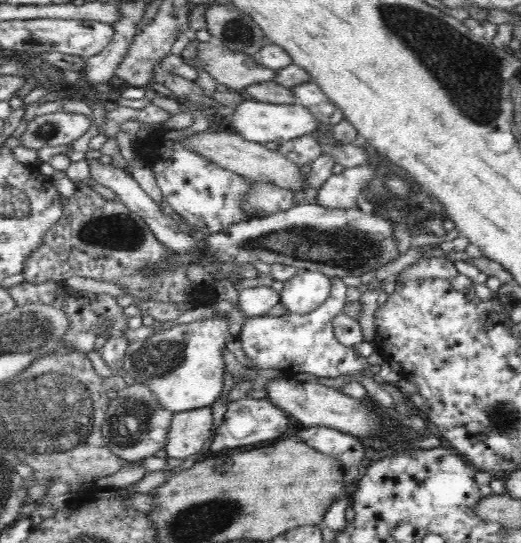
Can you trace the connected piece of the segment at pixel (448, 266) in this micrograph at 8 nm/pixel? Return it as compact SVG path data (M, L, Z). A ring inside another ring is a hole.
M443 257L421 258L398 273L394 280L396 283L403 283L403 281L415 281L415 279L427 279L427 277L446 279L461 293L467 293L467 289L472 285L471 278L459 274L454 262Z

